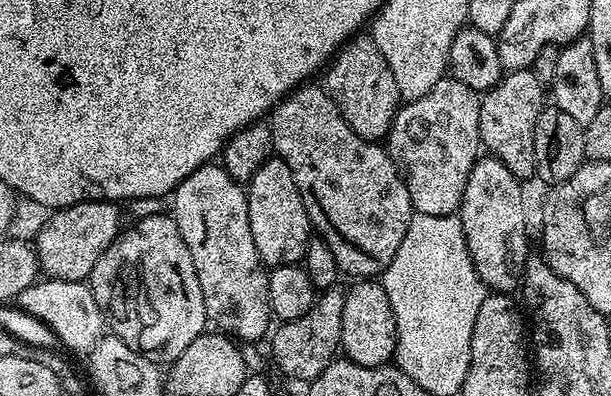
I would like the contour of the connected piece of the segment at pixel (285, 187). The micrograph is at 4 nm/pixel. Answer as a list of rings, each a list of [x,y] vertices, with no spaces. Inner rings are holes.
[[[276,155],[268,157],[247,182],[247,215],[250,216],[251,236],[255,250],[265,267],[296,265],[305,256],[305,248],[311,240],[311,226],[303,195],[291,175],[291,167]]]

